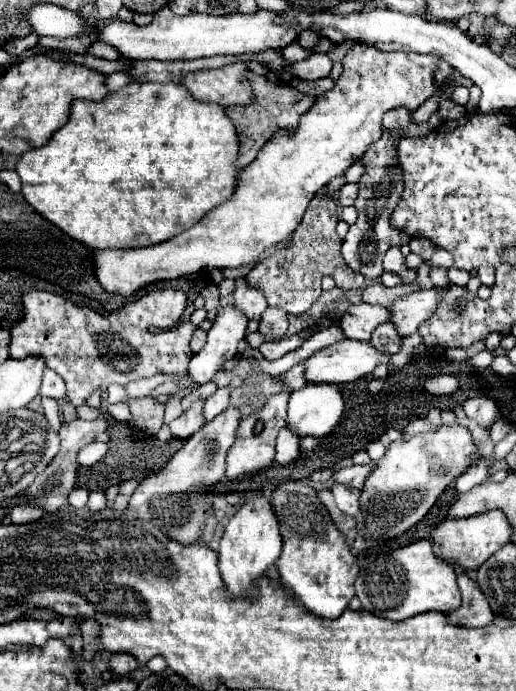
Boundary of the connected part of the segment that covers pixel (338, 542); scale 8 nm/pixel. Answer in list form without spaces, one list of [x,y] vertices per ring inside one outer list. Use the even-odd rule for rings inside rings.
[[[298,480],[282,482],[272,492],[270,502],[284,540],[282,554],[276,562],[282,586],[286,586],[308,612],[322,618],[340,616],[354,596],[354,580],[358,576],[358,564],[352,548],[346,544],[346,536],[336,528],[328,508],[322,506],[318,492],[310,484]]]

